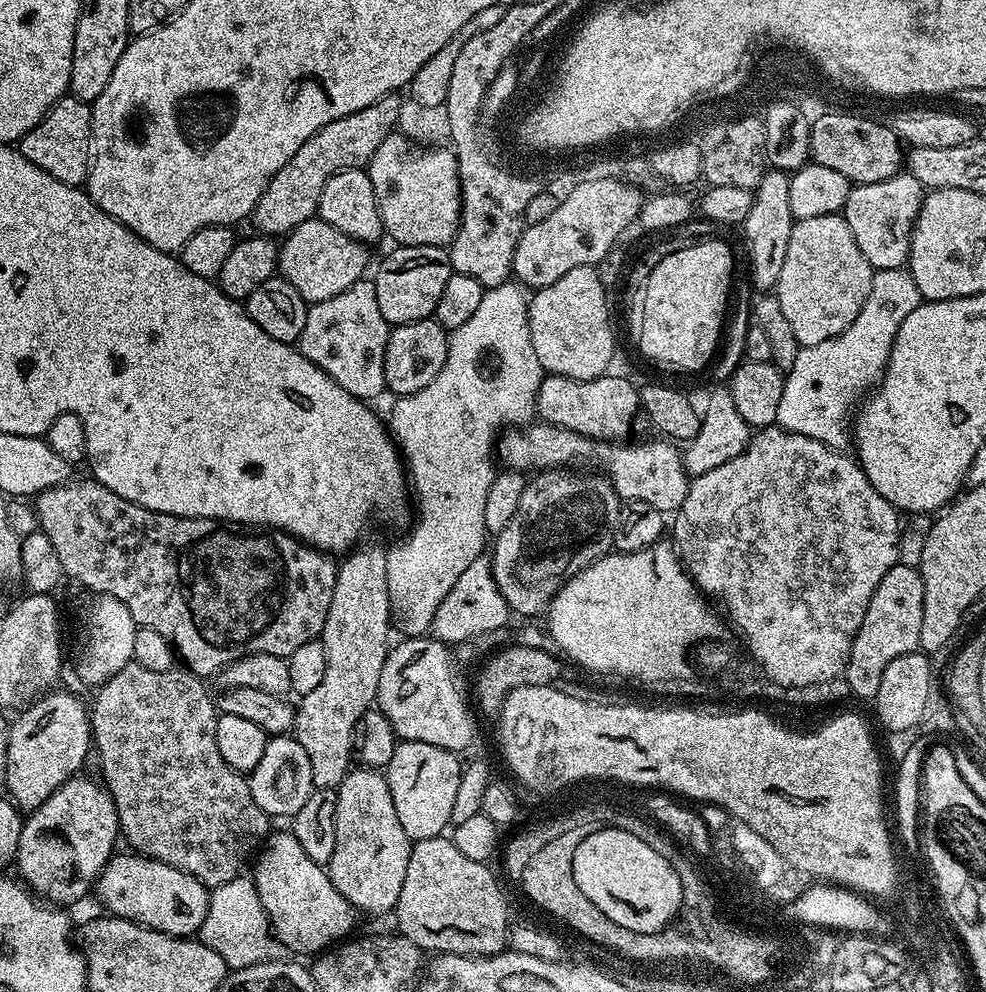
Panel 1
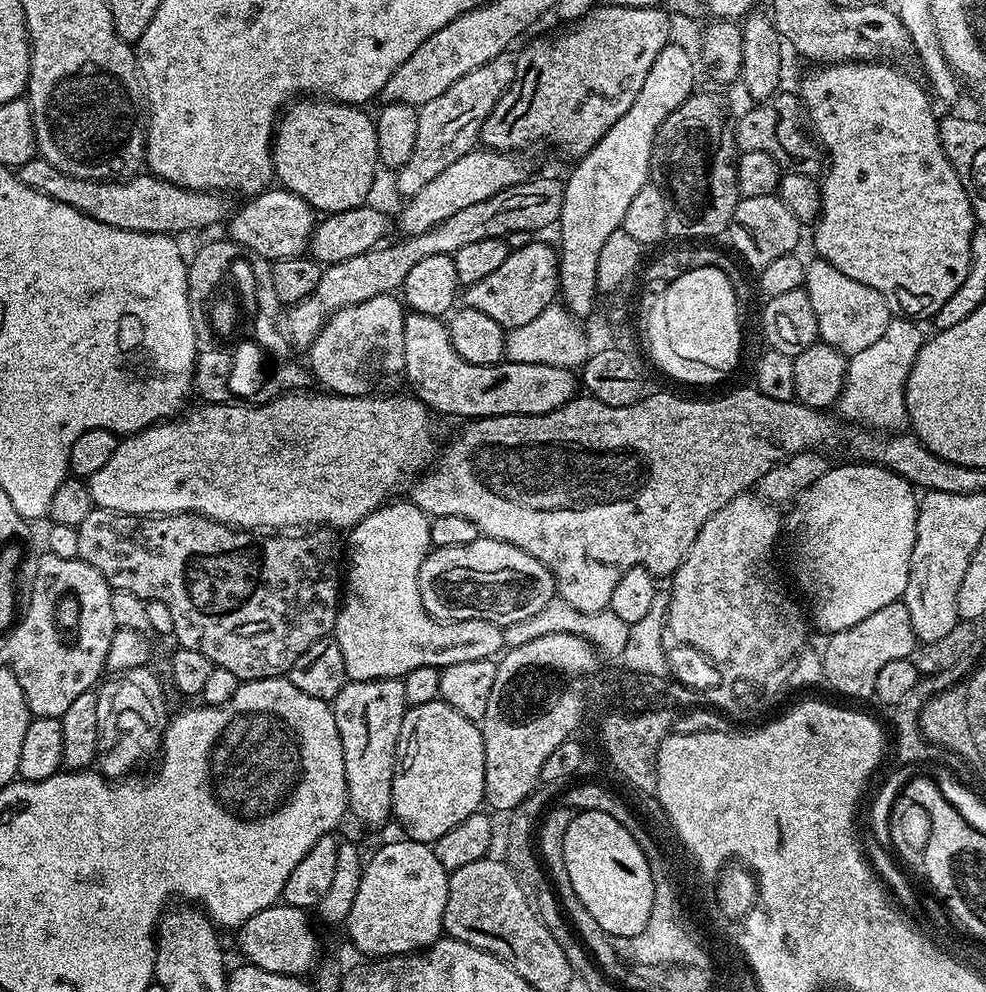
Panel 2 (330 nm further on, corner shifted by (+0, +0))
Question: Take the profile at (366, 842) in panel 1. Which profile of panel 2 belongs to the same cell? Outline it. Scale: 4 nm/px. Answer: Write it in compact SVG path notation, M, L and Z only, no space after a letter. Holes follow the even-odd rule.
M403 679L354 680L331 701L338 738L342 738L342 762L346 766L348 812L368 828L380 828L392 816L392 779L396 747L406 711Z

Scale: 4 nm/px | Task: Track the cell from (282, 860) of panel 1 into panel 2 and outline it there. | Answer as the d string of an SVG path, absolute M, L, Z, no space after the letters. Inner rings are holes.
M399 838L384 844L372 857L367 857L361 874L361 885L358 886L357 897L350 907L346 929L352 944L368 958L385 956L407 956L410 952L418 952L431 946L435 940L441 939L444 932L443 912L448 902L449 872L442 862L434 858L434 850L430 844L417 840Z

